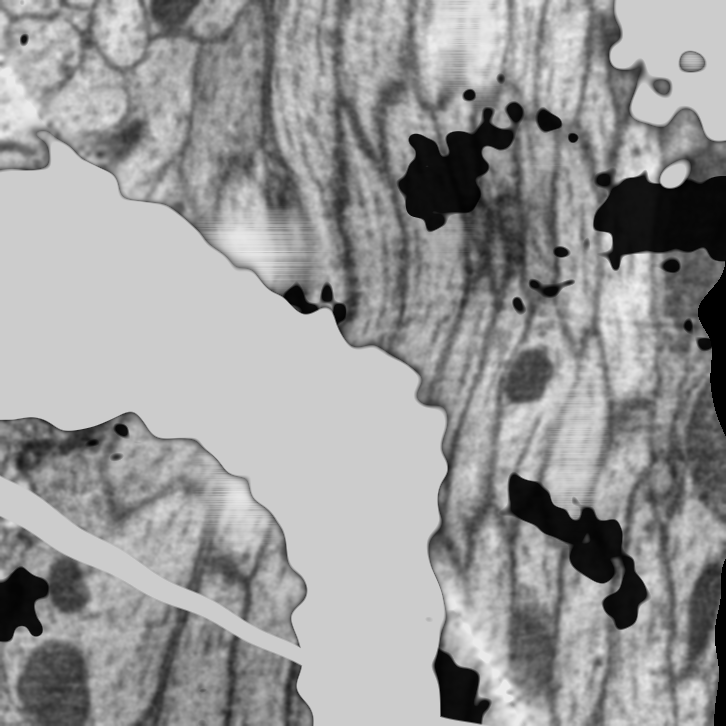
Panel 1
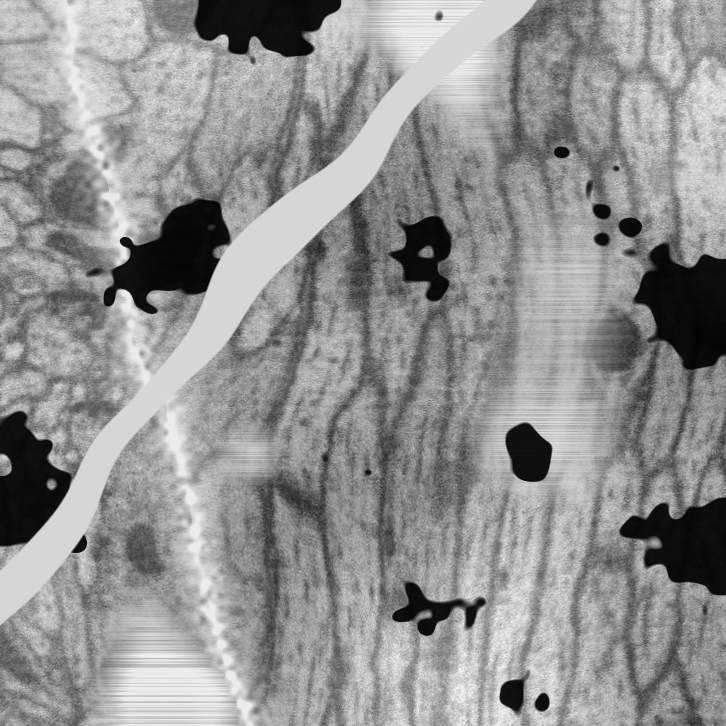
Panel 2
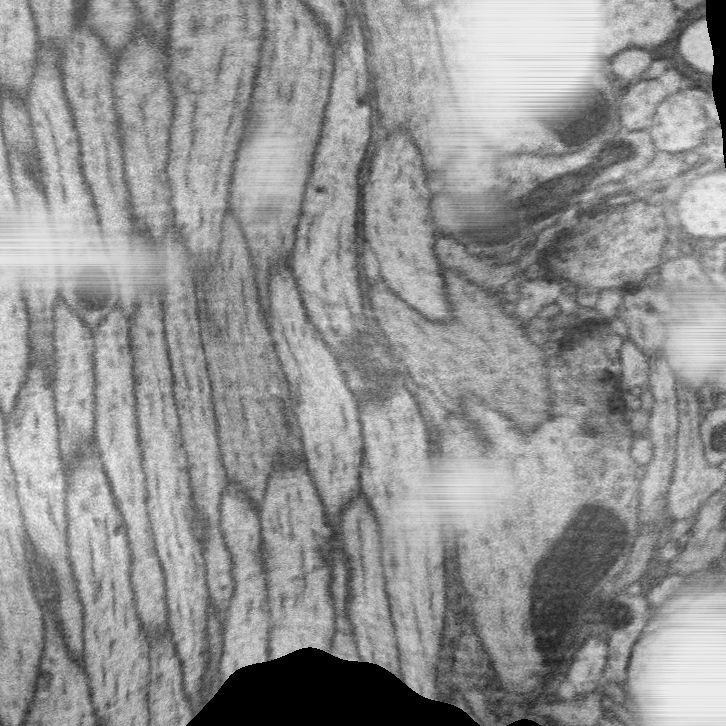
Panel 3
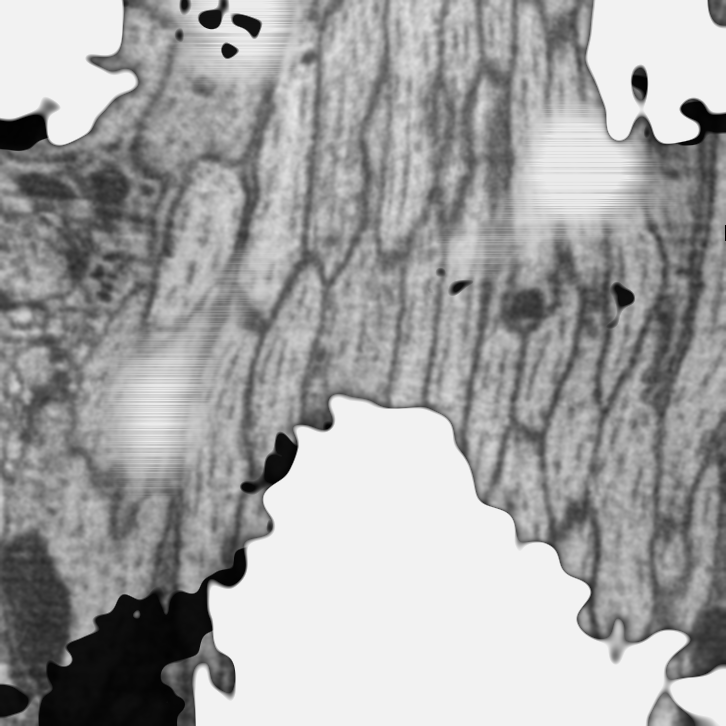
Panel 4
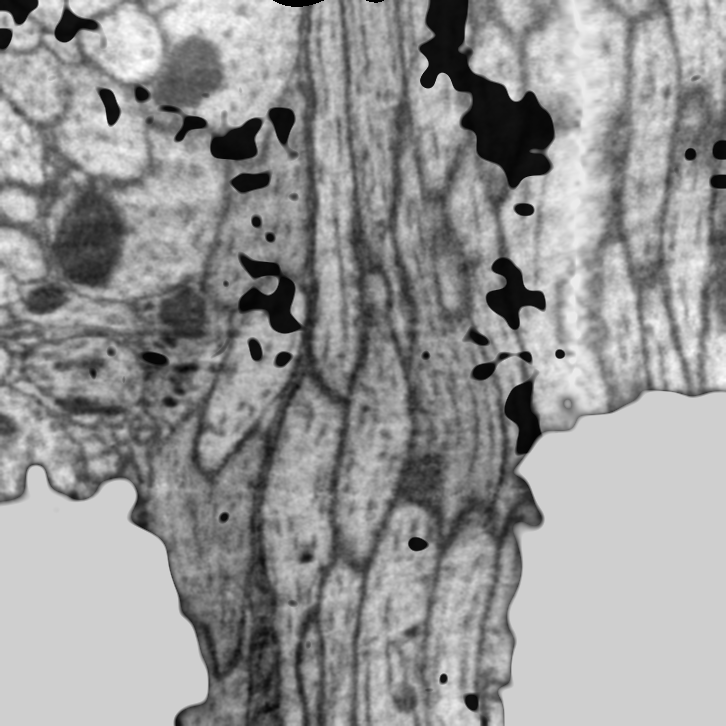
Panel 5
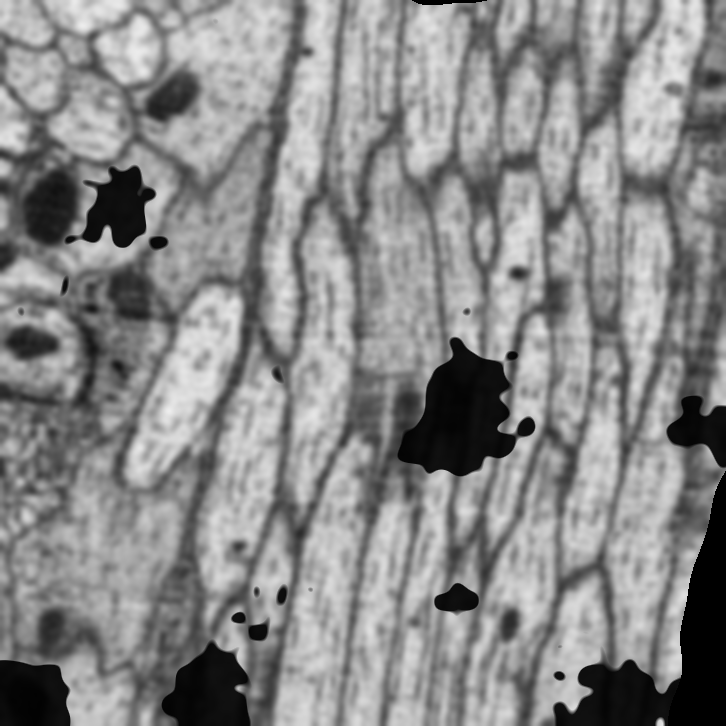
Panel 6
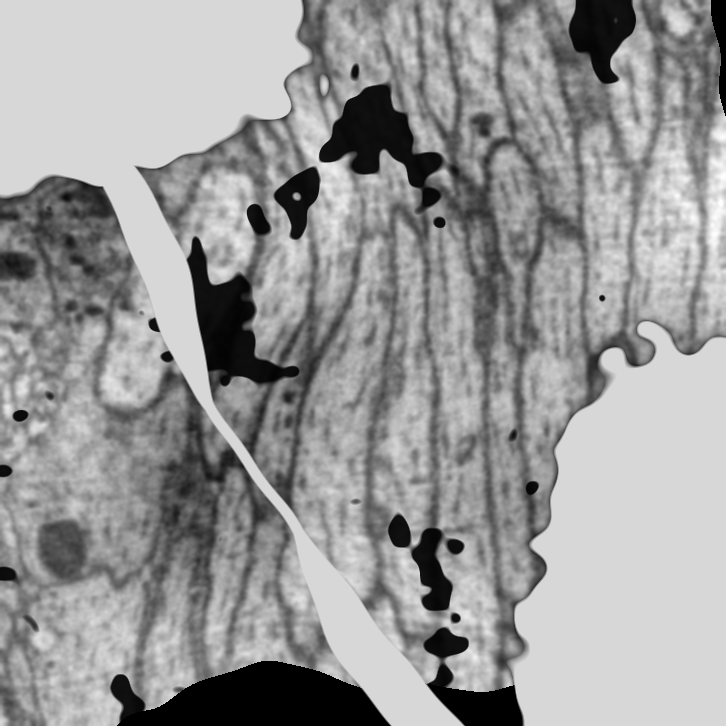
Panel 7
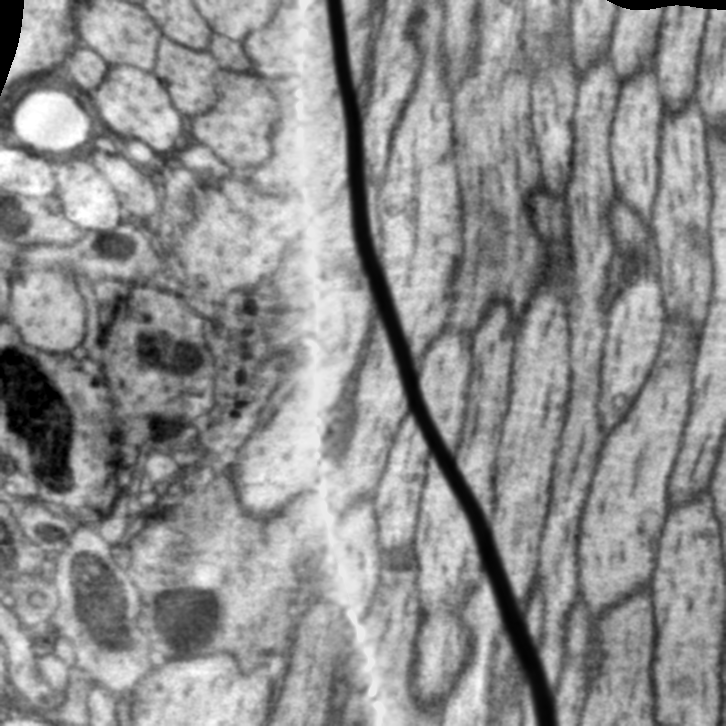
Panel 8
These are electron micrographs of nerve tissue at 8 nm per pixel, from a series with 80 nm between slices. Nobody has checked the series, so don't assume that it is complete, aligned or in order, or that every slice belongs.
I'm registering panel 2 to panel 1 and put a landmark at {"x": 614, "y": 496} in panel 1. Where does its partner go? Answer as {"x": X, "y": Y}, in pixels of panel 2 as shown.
{"x": 688, "y": 482}

